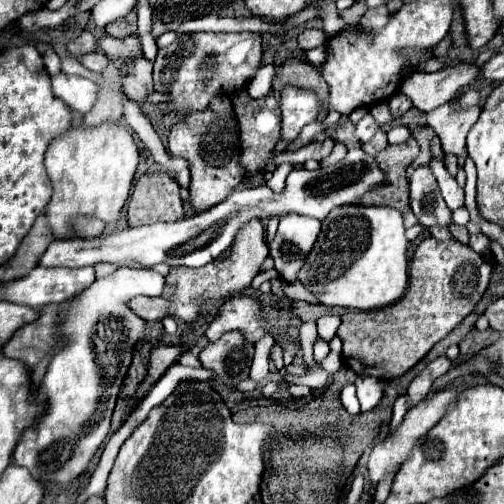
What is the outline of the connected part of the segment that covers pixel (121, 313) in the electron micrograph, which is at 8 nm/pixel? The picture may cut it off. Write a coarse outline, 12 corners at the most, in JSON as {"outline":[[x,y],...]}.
{"outline":[[119,269],[61,309],[45,415],[13,463],[79,477],[109,433],[165,277]]}

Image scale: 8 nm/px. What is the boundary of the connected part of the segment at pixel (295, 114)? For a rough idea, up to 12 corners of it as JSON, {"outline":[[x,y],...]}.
{"outline":[[295,87],[281,93],[281,137],[295,139],[317,119],[319,99]]}

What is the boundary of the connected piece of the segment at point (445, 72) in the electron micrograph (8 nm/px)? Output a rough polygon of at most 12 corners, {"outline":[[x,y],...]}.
{"outline":[[467,63],[403,79],[413,107],[433,111],[471,85],[479,69]]}

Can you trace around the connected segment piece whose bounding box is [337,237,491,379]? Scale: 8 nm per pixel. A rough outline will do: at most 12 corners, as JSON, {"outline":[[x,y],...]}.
{"outline":[[423,239],[391,307],[349,311],[345,365],[401,377],[473,311],[491,265]]}

